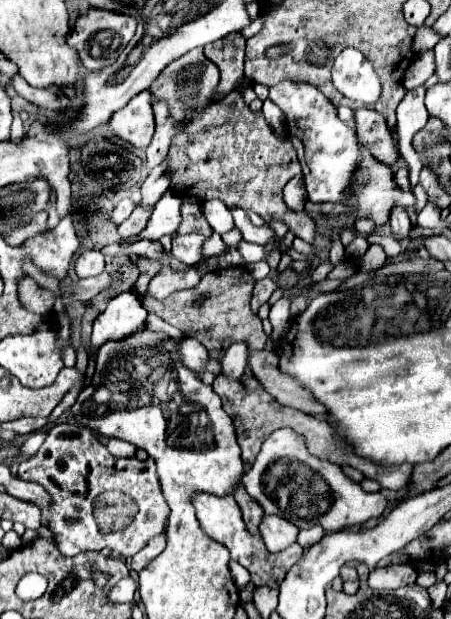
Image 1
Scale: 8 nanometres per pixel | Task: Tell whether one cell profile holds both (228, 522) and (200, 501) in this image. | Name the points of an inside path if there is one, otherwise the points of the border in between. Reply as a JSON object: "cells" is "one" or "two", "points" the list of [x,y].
{"cells":"one","points":[[215,509]]}

